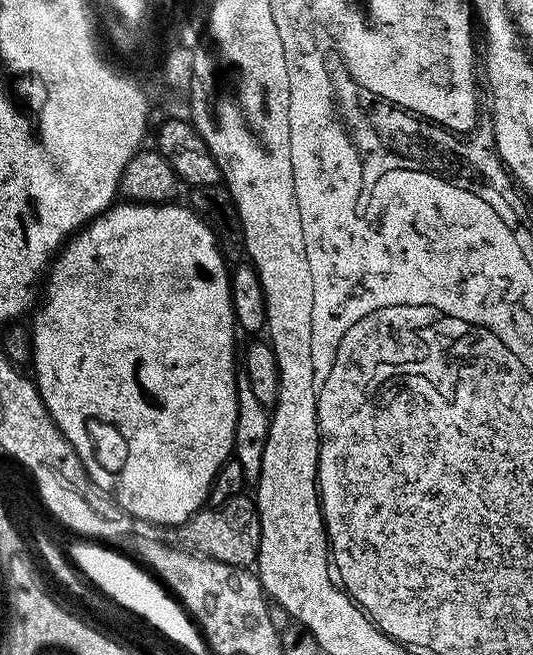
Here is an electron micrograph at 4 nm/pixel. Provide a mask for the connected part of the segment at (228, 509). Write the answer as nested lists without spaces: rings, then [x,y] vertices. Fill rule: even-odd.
[[[248,494],[230,498],[230,502],[217,508],[201,508],[184,524],[179,525],[175,532],[175,543],[179,547],[198,556],[209,556],[218,562],[232,564],[236,560],[244,560],[252,566],[255,565],[256,555],[260,552],[260,515],[256,509],[255,499]]]

